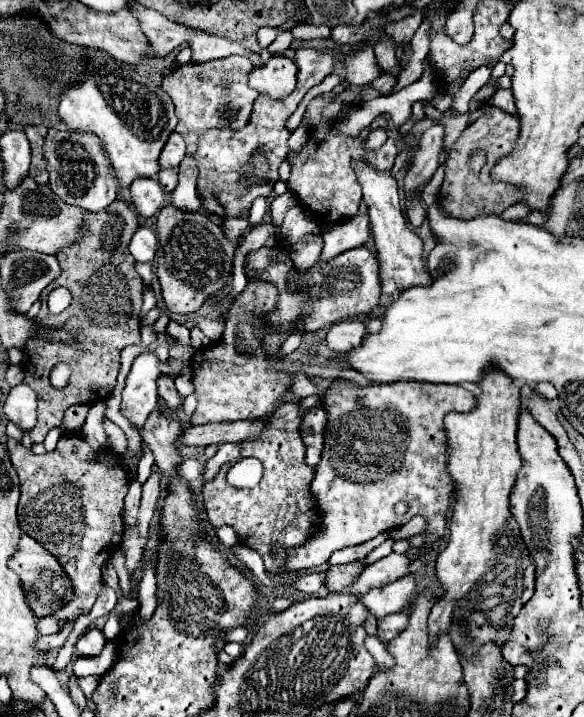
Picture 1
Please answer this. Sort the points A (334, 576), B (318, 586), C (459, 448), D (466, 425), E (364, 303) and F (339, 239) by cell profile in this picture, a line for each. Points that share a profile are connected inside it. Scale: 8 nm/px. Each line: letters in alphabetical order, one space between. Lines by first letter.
A
B
C D
E
F

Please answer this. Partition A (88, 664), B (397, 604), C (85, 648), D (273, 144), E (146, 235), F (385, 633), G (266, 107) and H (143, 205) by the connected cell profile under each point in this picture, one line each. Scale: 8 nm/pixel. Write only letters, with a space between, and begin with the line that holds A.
A
B
C
D G
E
F
H

